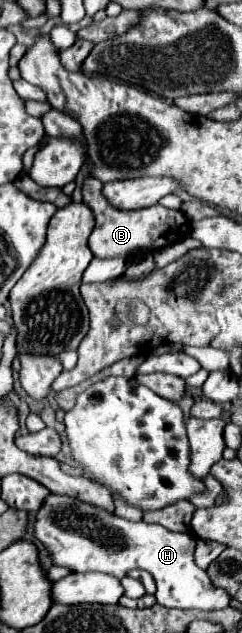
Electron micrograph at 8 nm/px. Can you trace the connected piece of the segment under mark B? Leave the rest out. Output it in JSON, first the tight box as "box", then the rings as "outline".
{"box":[84,178,188,258],"outline":[[[88,178],[84,182],[84,204],[94,212],[96,226],[90,234],[90,250],[96,258],[114,258],[114,256],[128,256],[136,258],[146,250],[158,250],[170,242],[178,242],[188,234],[188,220],[180,210],[168,210],[160,204],[148,206],[144,210],[120,212],[114,210],[102,196],[102,182],[96,178]]]}

